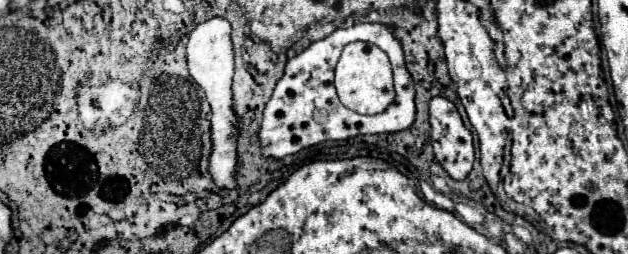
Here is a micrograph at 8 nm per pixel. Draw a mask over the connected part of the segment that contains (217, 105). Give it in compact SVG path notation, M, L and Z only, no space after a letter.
M212 18L200 26L196 26L186 44L188 52L188 70L205 92L211 107L211 130L214 150L210 154L210 172L218 186L234 188L234 170L236 170L236 144L234 136L238 134L238 118L232 110L232 79L234 75L234 52L230 40L230 24L224 18Z

